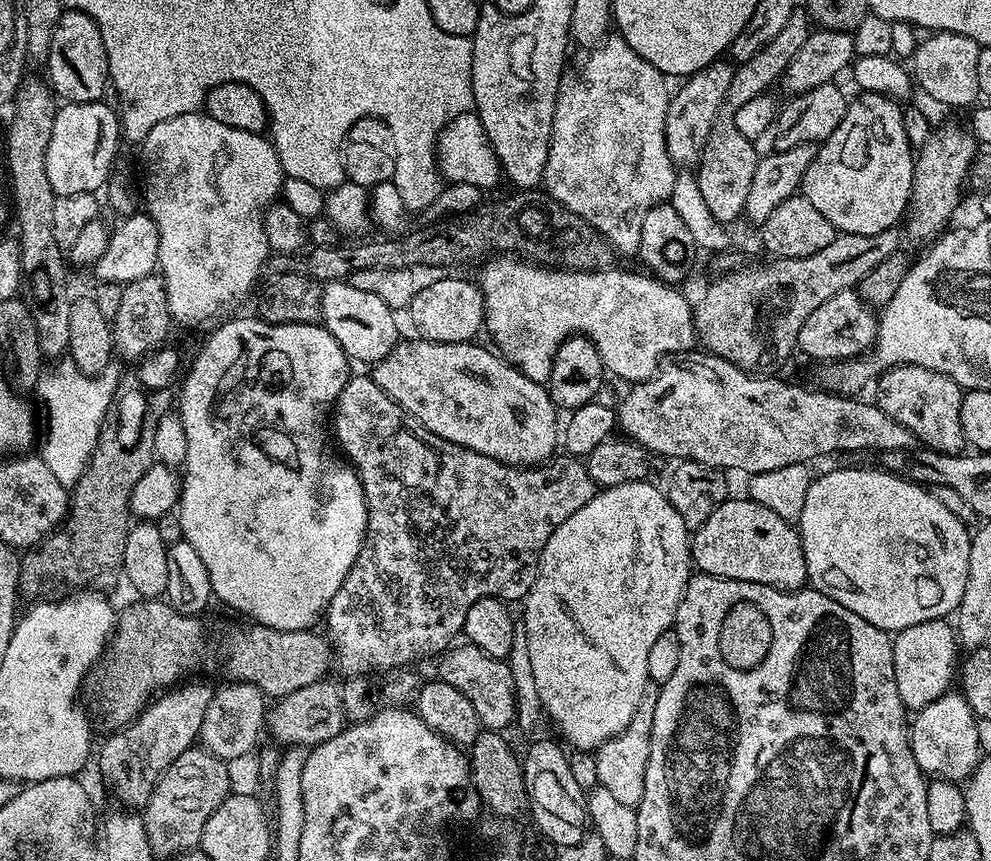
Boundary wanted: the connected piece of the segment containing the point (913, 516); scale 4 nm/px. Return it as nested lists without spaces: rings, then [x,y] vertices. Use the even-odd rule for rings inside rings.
[[[836,468],[825,476],[817,475],[812,481],[810,490],[806,490],[806,506],[802,506],[802,514],[798,521],[798,531],[802,542],[802,554],[806,558],[806,574],[808,584],[816,591],[826,594],[826,598],[834,598],[846,610],[854,610],[858,618],[866,618],[870,626],[878,626],[878,630],[895,634],[906,630],[910,626],[918,626],[922,622],[931,620],[943,620],[951,617],[959,609],[962,602],[962,590],[966,590],[966,574],[970,570],[970,542],[972,537],[964,523],[923,484],[914,484],[911,480],[905,480],[903,476],[895,472],[886,472],[876,468]]]

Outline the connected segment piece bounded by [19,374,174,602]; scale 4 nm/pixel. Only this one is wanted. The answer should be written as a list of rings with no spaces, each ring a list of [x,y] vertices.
[[[135,374],[128,376],[121,375],[116,381],[116,392],[112,395],[112,405],[108,408],[108,413],[104,416],[104,421],[100,427],[98,434],[98,442],[94,446],[94,454],[90,458],[90,462],[86,466],[86,470],[82,474],[82,478],[78,478],[76,487],[71,489],[70,503],[68,505],[68,514],[63,525],[51,532],[44,540],[40,541],[35,548],[29,548],[20,556],[20,590],[21,597],[29,596],[29,601],[36,602],[44,598],[63,598],[77,590],[95,590],[101,594],[111,593],[111,588],[116,583],[121,583],[124,575],[124,559],[126,558],[126,538],[130,527],[130,513],[128,511],[128,503],[130,502],[130,494],[134,490],[134,486],[138,486],[138,478],[142,478],[142,474],[146,474],[146,470],[150,470],[150,466],[157,463],[156,451],[154,450],[154,434],[158,431],[158,422],[162,422],[162,418],[170,411],[174,404],[174,396],[167,392],[164,386],[149,386],[145,381],[139,380]]]

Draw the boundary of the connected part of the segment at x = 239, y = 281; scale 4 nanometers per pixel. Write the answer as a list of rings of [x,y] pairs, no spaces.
[[[200,110],[178,114],[178,118],[166,118],[166,122],[158,122],[158,126],[154,126],[154,130],[150,130],[150,134],[146,134],[140,150],[140,156],[144,159],[145,205],[143,204],[143,207],[146,209],[149,218],[154,222],[154,226],[158,226],[158,256],[156,262],[159,275],[164,278],[166,298],[172,319],[177,325],[181,324],[184,328],[200,328],[203,324],[208,324],[207,326],[215,325],[231,313],[228,312],[231,308],[238,307],[240,300],[247,298],[248,291],[252,287],[252,291],[257,287],[258,281],[261,279],[260,271],[266,268],[269,263],[270,249],[266,242],[264,212],[271,204],[277,203],[286,179],[284,168],[280,164],[280,155],[276,152],[275,146],[267,135],[238,130],[234,126],[226,126],[226,122],[218,122],[214,117]]]

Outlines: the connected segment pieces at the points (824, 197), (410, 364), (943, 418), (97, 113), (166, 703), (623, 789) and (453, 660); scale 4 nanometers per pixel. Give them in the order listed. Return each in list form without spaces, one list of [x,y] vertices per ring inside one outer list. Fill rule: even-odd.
[[[861,91],[858,96],[860,97],[857,100],[853,99],[849,103],[846,110],[846,118],[842,118],[842,122],[838,122],[838,130],[834,130],[834,134],[830,134],[828,139],[817,147],[814,162],[810,162],[810,166],[806,166],[806,174],[802,174],[799,195],[805,196],[833,224],[837,233],[845,232],[846,234],[873,236],[874,234],[882,234],[882,230],[887,228],[897,227],[905,219],[908,205],[912,199],[912,175],[916,169],[916,161],[912,143],[906,138],[906,126],[904,125],[904,113],[901,105],[882,93]]]
[[[401,339],[392,347],[390,354],[386,354],[386,358],[370,368],[373,382],[386,390],[386,394],[390,394],[390,398],[394,398],[402,410],[414,414],[414,418],[418,418],[426,430],[438,434],[438,438],[478,454],[486,454],[499,464],[540,466],[552,459],[558,448],[558,409],[548,397],[545,385],[526,378],[526,374],[519,372],[491,347],[483,348],[480,342],[463,344],[411,339]]]
[[[900,364],[881,372],[875,381],[875,403],[880,405],[886,415],[894,422],[902,422],[910,434],[916,436],[923,447],[933,448],[935,452],[960,454],[965,451],[960,407],[962,406],[962,389],[946,374],[926,370],[922,366]]]
[[[100,100],[85,104],[61,103],[54,118],[50,146],[46,146],[46,178],[57,196],[99,193],[113,175],[116,147],[122,144],[122,129],[117,109]]]
[[[196,680],[193,684],[188,684],[189,682],[181,682],[157,695],[153,700],[144,707],[144,709],[140,712],[140,717],[132,723],[127,724],[125,728],[121,728],[119,730],[113,731],[111,733],[112,737],[109,738],[108,741],[105,742],[104,745],[99,745],[98,748],[98,756],[100,752],[100,772],[104,775],[104,780],[106,783],[112,787],[112,792],[117,796],[118,799],[121,800],[123,807],[128,810],[142,810],[148,804],[148,799],[150,798],[150,794],[154,790],[154,786],[158,782],[158,778],[160,775],[164,773],[164,771],[170,766],[170,762],[174,762],[174,758],[178,758],[178,754],[182,754],[185,752],[187,748],[193,747],[199,741],[200,731],[202,730],[202,718],[206,718],[206,706],[210,706],[210,702],[212,701],[212,697],[214,695],[213,685],[203,684],[202,681]]]
[[[648,683],[642,694],[642,702],[638,702],[638,710],[634,710],[634,718],[630,718],[630,726],[594,752],[599,787],[608,791],[616,801],[631,808],[639,804],[642,786],[646,784],[646,762],[650,762],[650,734],[654,730],[654,706],[658,706],[659,693],[660,685]]]
[[[460,642],[449,647],[439,660],[439,679],[450,682],[454,690],[462,690],[462,694],[470,698],[470,706],[474,706],[474,714],[478,714],[481,729],[503,733],[504,727],[515,721],[515,686],[507,660],[490,658],[490,654],[482,654],[482,650],[478,650],[467,642]]]

